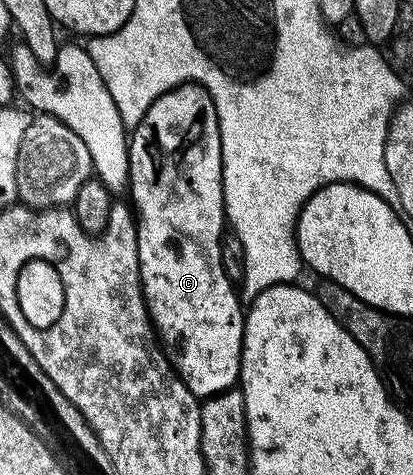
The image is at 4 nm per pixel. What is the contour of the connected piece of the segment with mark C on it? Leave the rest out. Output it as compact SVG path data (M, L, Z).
M189 83L187 85L179 85L170 91L166 91L158 99L154 99L154 103L150 103L150 111L146 111L146 115L142 115L142 123L138 123L138 127L131 130L130 140L128 143L128 179L130 182L130 194L132 193L131 204L134 206L134 216L136 218L136 230L138 231L138 263L140 264L140 285L144 289L144 300L148 302L148 315L152 318L153 326L158 334L158 340L168 355L168 360L172 362L173 369L176 374L184 380L186 387L198 399L207 399L210 397L217 397L220 393L227 393L229 389L233 388L240 379L240 360L242 359L242 339L244 338L244 315L246 312L245 306L240 306L242 302L241 294L232 286L232 281L228 278L228 273L224 270L224 229L226 233L226 218L224 215L224 184L222 183L222 139L220 138L218 127L218 115L214 107L214 99L210 99L210 95L201 85Z

